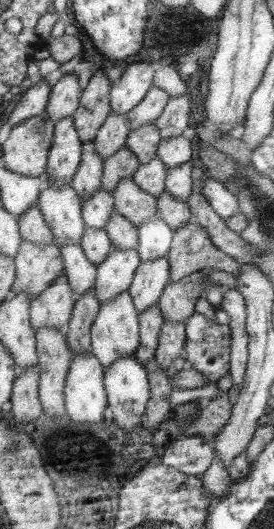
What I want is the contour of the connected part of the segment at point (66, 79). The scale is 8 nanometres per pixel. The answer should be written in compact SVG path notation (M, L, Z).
M64 74L52 88L49 97L48 114L50 119L56 123L59 119L76 113L78 101L81 101L80 83L74 74Z

